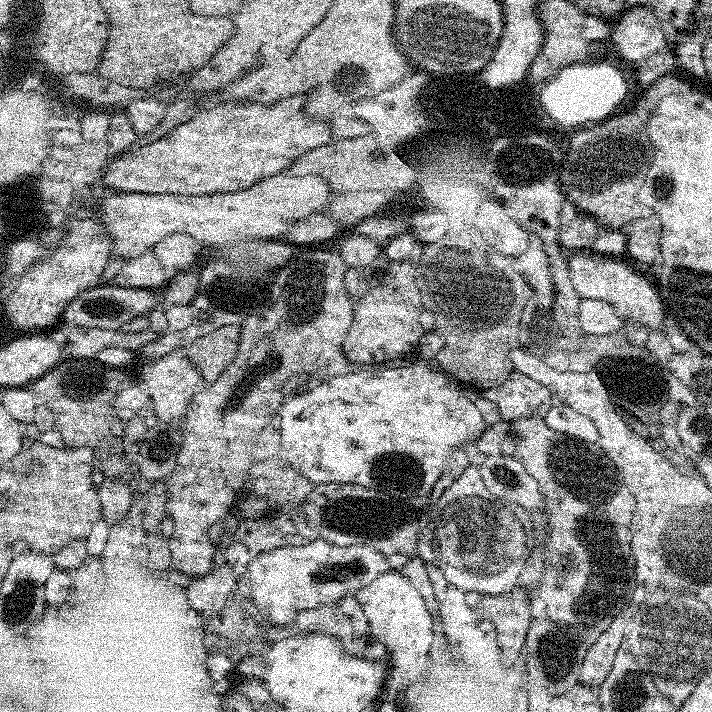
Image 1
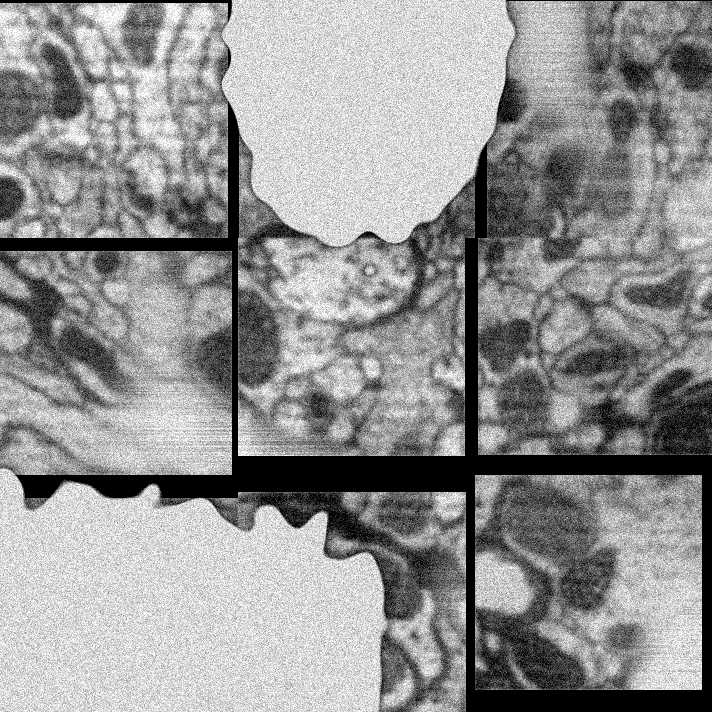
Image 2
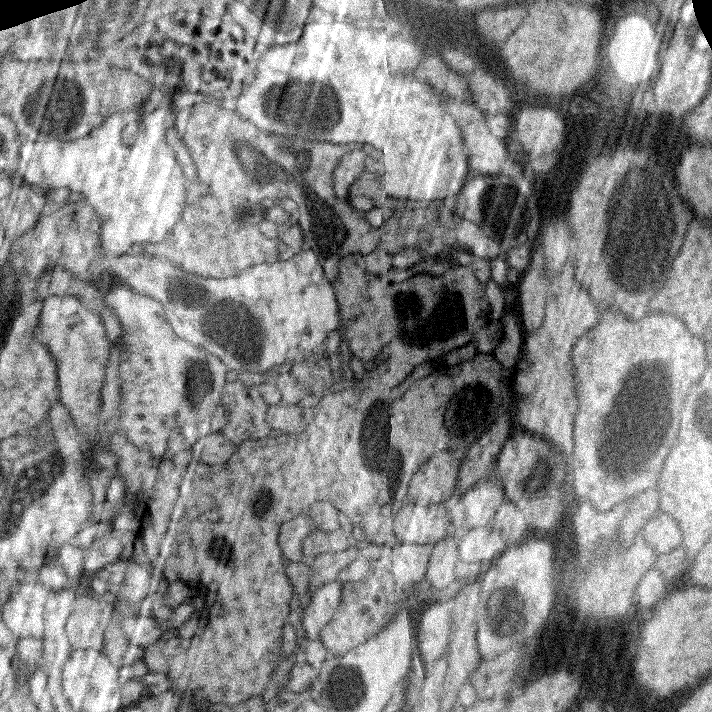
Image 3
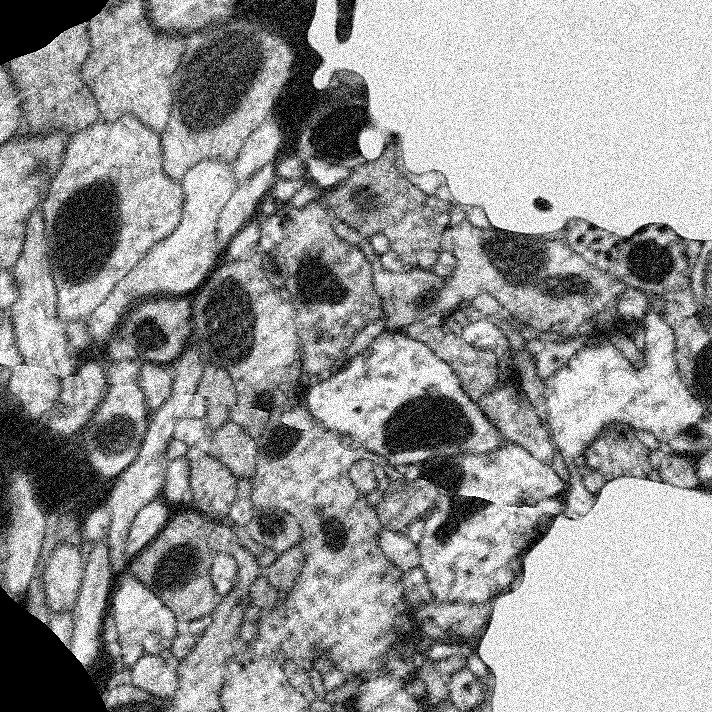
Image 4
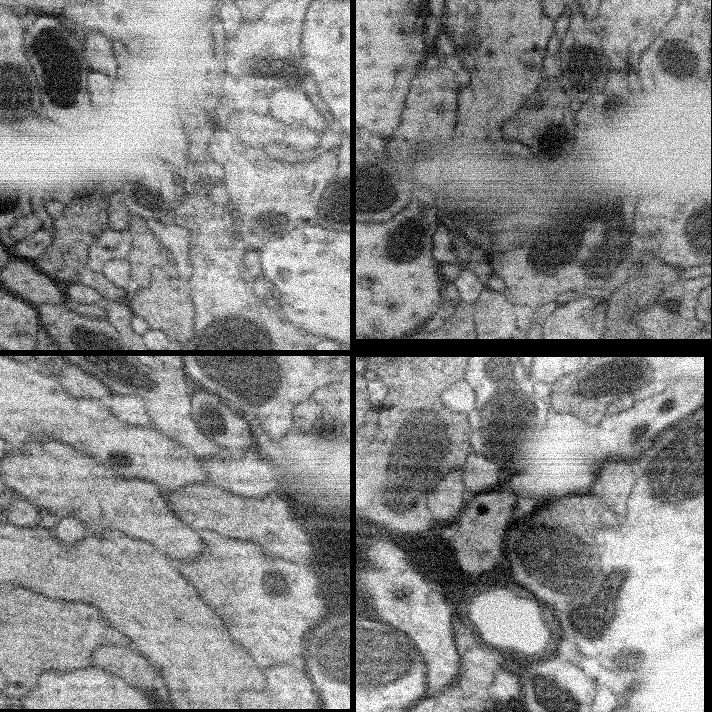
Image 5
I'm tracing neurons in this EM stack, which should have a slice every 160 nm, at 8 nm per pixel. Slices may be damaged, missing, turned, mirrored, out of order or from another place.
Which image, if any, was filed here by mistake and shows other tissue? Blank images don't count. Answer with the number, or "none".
none

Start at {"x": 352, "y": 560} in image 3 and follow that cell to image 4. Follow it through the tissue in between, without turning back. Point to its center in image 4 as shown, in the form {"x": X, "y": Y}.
{"x": 198, "y": 675}

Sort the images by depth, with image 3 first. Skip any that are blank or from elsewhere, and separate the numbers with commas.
3, 4, 1, 5, 2

